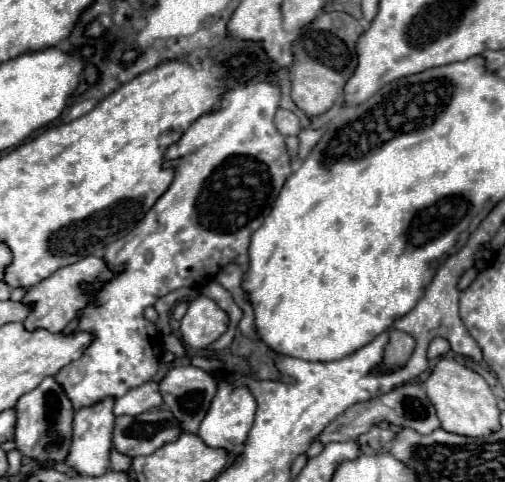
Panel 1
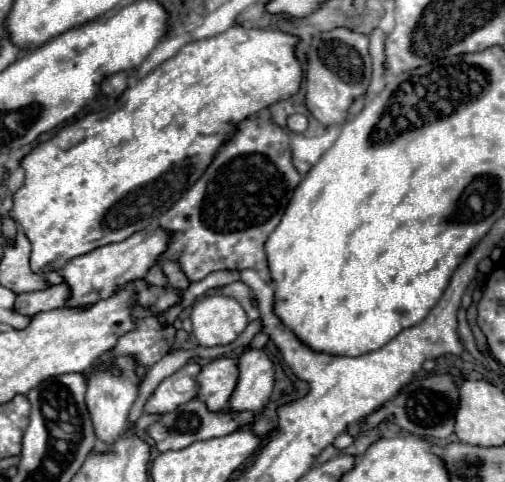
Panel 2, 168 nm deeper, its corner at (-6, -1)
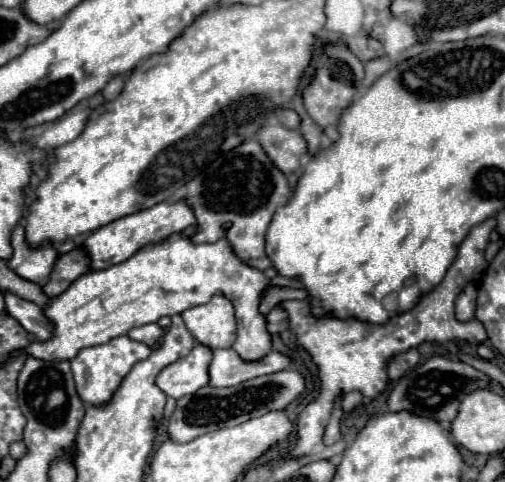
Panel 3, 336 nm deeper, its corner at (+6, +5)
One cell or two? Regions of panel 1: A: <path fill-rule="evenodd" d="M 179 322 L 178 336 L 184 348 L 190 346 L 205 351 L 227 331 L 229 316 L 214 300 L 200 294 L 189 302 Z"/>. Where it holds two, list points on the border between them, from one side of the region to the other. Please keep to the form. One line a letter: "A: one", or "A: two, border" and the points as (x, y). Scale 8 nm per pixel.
A: one

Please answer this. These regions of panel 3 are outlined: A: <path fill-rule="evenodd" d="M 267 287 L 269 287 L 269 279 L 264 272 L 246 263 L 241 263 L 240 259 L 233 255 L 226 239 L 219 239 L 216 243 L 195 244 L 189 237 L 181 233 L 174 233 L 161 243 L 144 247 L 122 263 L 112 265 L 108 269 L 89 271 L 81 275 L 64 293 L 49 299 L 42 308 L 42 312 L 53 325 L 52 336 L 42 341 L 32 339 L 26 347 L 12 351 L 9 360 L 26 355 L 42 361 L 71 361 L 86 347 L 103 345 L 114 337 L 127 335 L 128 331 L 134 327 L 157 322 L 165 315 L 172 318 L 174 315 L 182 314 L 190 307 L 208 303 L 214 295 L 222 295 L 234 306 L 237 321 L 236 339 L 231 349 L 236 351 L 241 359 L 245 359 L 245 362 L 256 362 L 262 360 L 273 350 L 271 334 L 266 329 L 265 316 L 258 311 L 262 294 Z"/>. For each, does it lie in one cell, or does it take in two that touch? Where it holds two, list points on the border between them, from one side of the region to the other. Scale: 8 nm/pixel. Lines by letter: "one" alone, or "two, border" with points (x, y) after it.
A: one

